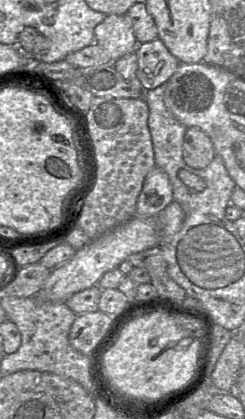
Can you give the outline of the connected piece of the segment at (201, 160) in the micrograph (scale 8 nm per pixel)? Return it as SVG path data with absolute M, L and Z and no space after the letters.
M187 127L183 141L183 159L194 169L209 166L216 155L211 138L198 127Z

